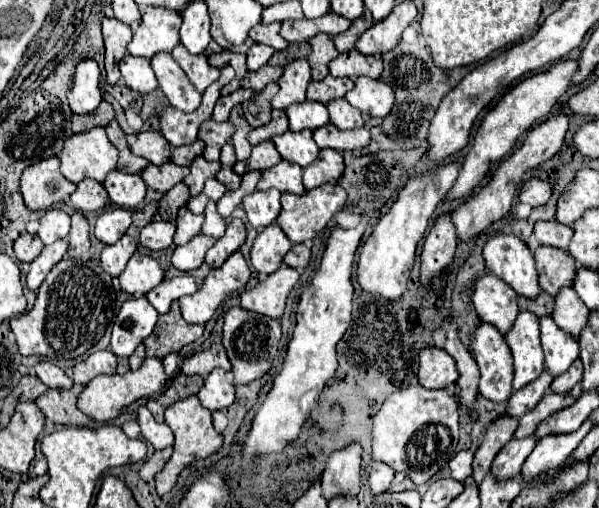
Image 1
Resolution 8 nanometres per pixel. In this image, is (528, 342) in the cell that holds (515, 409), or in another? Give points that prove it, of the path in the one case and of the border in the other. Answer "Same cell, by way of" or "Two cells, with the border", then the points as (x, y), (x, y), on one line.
Two cells, with the border (513, 391), (520, 391), (522, 388), (527, 387), (528, 384), (539, 378), (540, 374), (545, 371)

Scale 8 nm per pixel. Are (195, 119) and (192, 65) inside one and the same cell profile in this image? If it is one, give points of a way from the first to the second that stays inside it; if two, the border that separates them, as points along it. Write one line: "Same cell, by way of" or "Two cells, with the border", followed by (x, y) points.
Two cells, with the border (202, 93), (204, 93), (210, 87), (210, 84), (213, 84), (214, 82), (216, 82), (216, 80), (218, 80), (218, 78), (220, 77), (220, 69)

